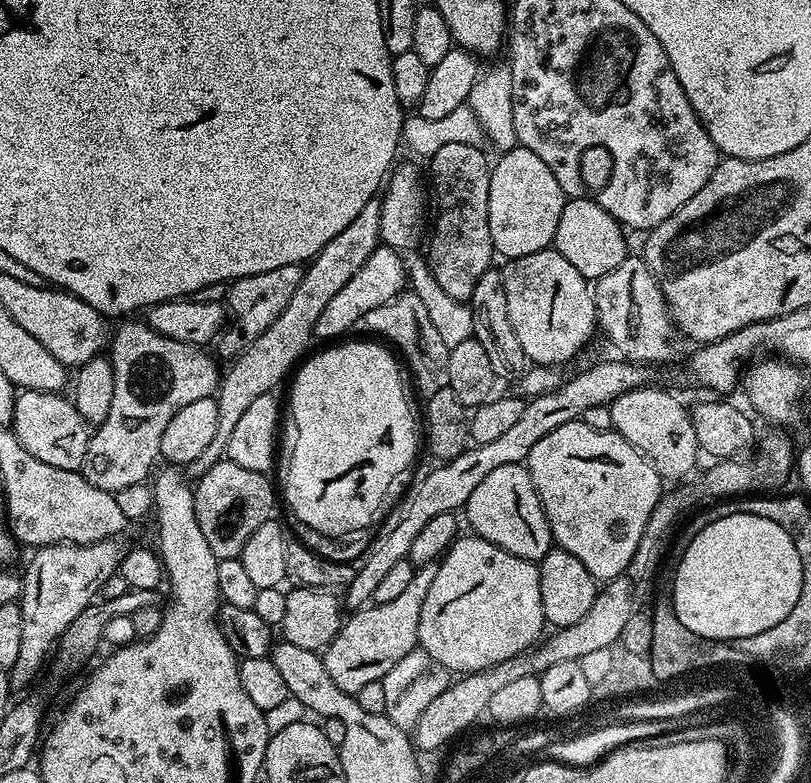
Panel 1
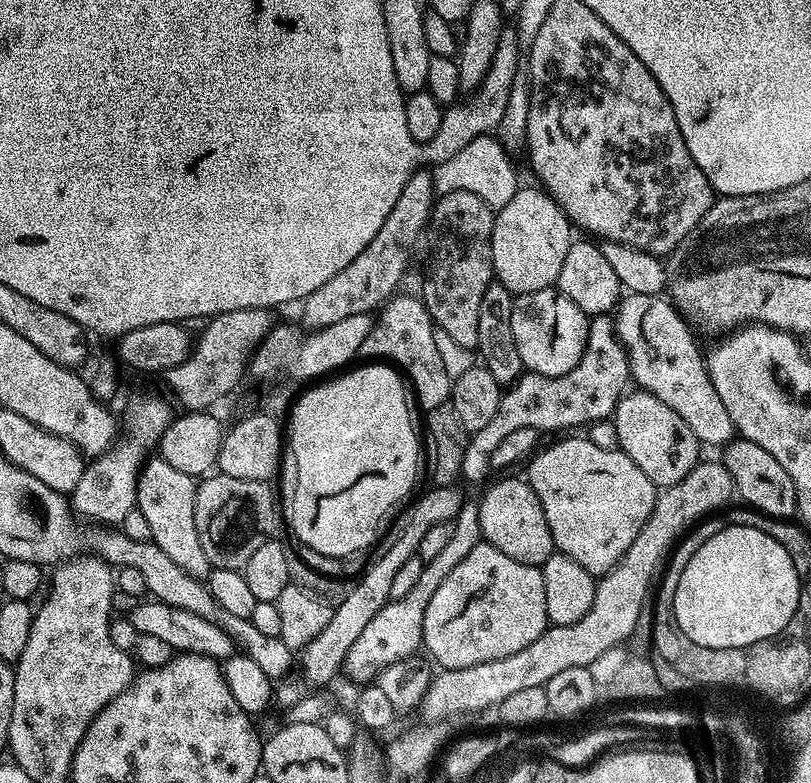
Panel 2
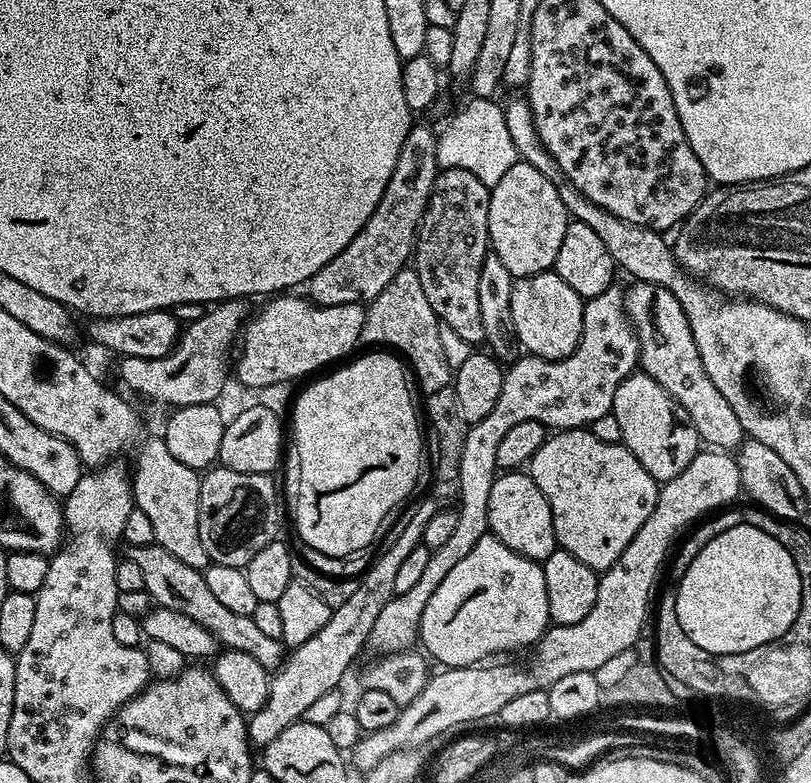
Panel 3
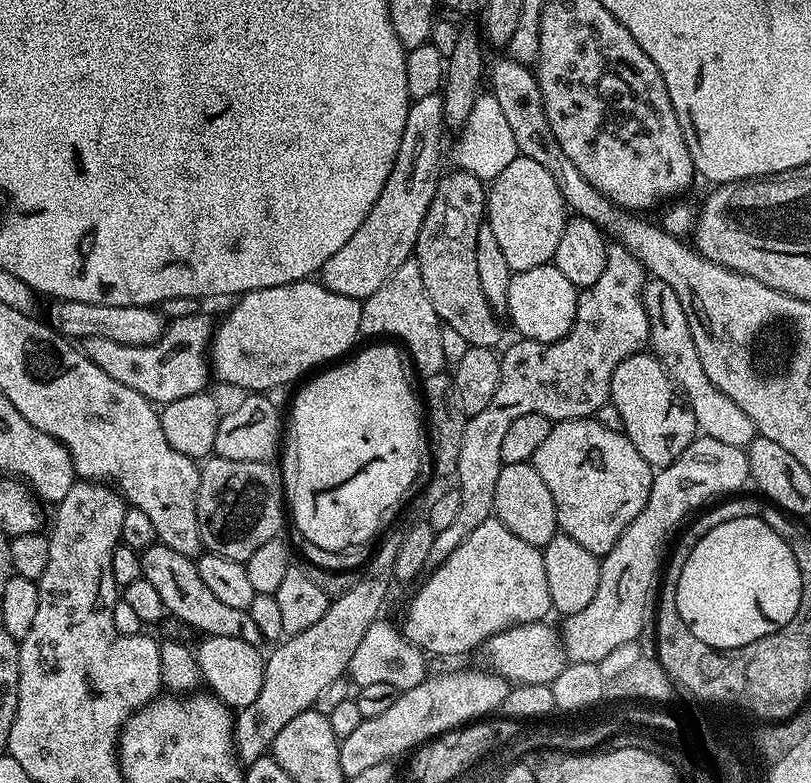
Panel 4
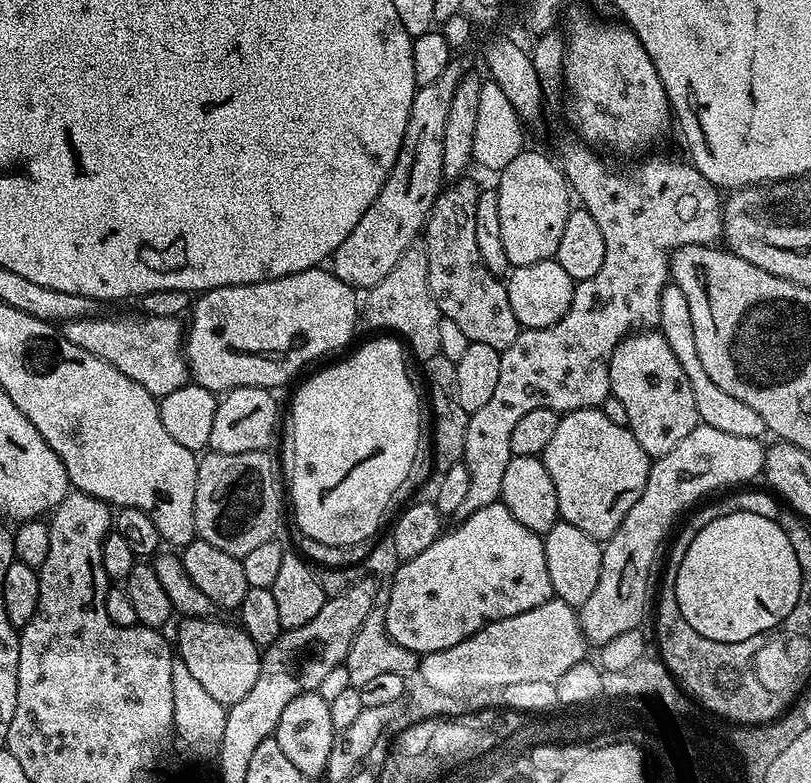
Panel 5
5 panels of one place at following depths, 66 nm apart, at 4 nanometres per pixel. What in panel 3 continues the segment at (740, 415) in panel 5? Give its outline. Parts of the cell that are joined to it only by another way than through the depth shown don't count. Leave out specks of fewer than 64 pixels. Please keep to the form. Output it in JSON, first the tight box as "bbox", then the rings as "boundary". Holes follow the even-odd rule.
{"bbox":[626,283,746,450],"boundary":[[[641,283],[639,287],[637,292],[627,295],[626,317],[636,336],[638,364],[643,375],[653,379],[687,412],[689,422],[705,445],[716,450],[733,450],[740,443],[741,447],[746,440],[742,422],[738,422],[738,414],[730,410],[730,402],[722,398],[718,386],[710,382],[710,374],[706,374],[706,366],[702,366],[702,358],[690,330],[688,316],[678,298],[674,298],[669,288],[658,284]]]}

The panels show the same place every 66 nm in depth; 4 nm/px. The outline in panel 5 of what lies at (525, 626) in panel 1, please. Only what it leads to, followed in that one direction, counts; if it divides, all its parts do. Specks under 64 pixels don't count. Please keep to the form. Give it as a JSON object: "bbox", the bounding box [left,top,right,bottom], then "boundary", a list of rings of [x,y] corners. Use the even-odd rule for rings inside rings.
{"bbox":[383,502,553,652],"boundary":[[[499,502],[482,506],[482,510],[474,510],[474,514],[459,522],[457,528],[449,532],[447,529],[433,544],[426,546],[422,554],[403,561],[392,576],[388,604],[383,605],[386,630],[391,640],[398,642],[398,646],[406,646],[411,652],[441,652],[450,646],[458,646],[458,642],[470,638],[491,620],[534,610],[534,606],[542,606],[553,599],[541,533],[522,526],[522,522],[518,522],[518,518],[514,518],[514,514]]]}

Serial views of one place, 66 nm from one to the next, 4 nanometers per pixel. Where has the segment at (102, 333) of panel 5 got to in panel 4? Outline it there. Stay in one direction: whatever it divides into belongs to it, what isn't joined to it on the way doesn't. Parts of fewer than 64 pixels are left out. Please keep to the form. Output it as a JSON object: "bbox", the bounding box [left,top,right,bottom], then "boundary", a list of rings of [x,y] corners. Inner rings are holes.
{"bbox":[82,314,214,404],"boundary":[[[190,314],[174,319],[158,344],[150,342],[146,347],[134,347],[91,336],[83,339],[82,351],[124,386],[138,391],[154,404],[165,404],[207,389],[208,376],[210,380],[207,352],[213,332],[214,322],[208,317]]]}

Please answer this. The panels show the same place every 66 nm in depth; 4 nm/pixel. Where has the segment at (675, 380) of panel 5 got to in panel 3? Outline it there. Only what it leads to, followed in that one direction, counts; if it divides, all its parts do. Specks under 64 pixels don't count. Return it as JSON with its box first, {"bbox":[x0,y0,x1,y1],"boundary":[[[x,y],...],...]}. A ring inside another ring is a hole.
{"bbox":[610,374,701,482],"boundary":[[[633,374],[621,382],[614,394],[610,416],[611,419],[616,419],[616,428],[621,436],[619,439],[624,447],[630,450],[630,454],[634,454],[634,458],[638,458],[638,462],[642,462],[642,466],[658,482],[678,478],[678,474],[682,474],[682,470],[686,470],[686,466],[690,466],[693,457],[701,451],[701,438],[689,422],[687,412],[668,392],[662,390],[653,379],[646,375]]]}

